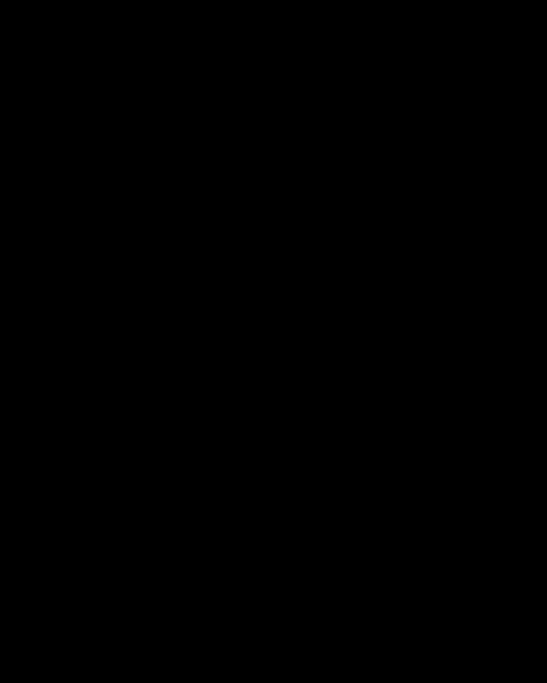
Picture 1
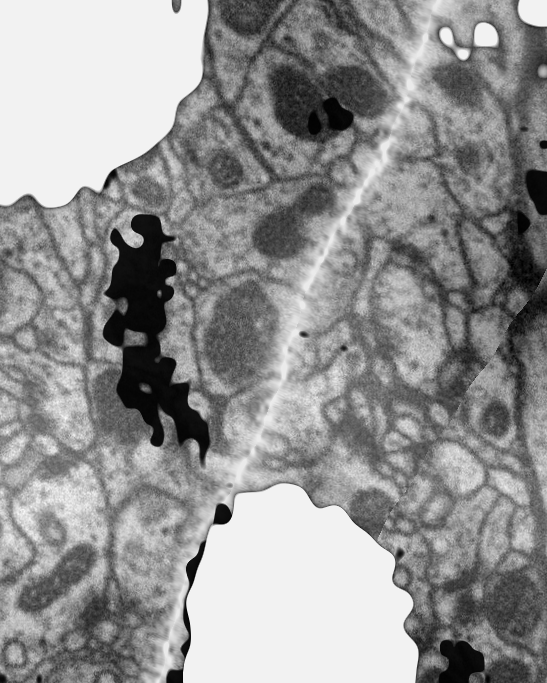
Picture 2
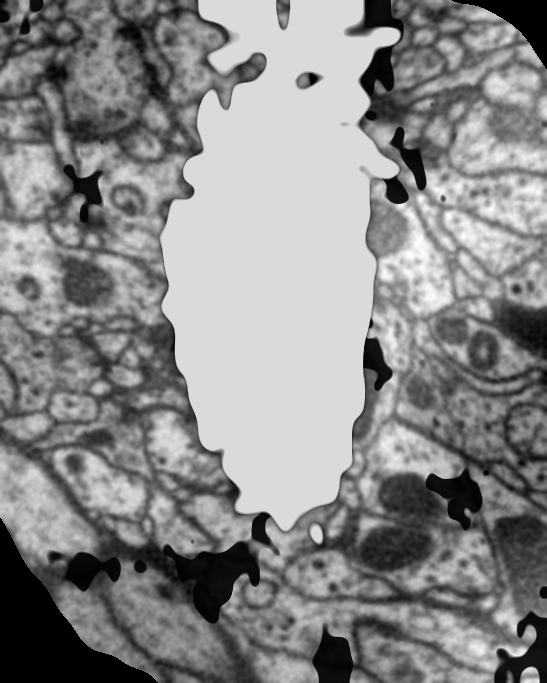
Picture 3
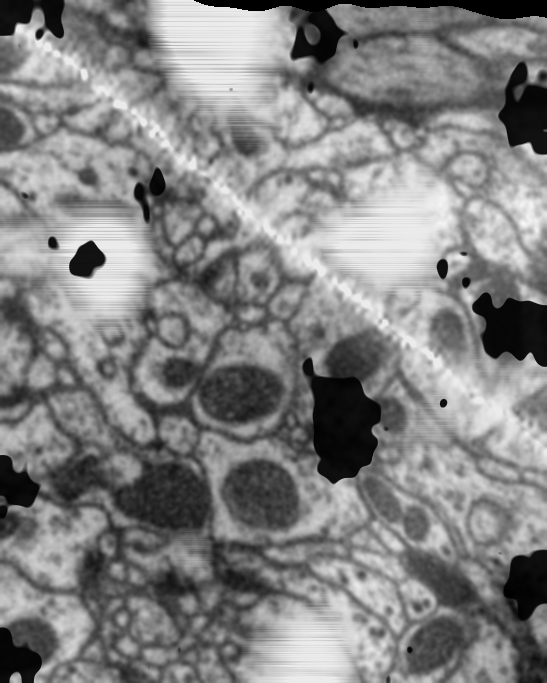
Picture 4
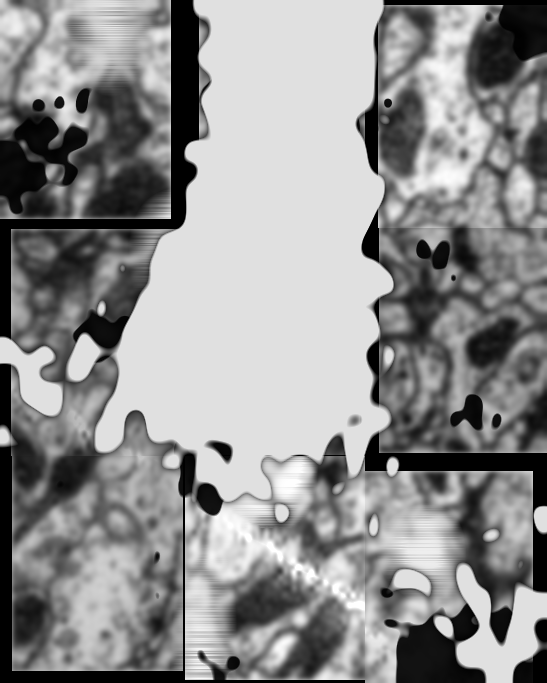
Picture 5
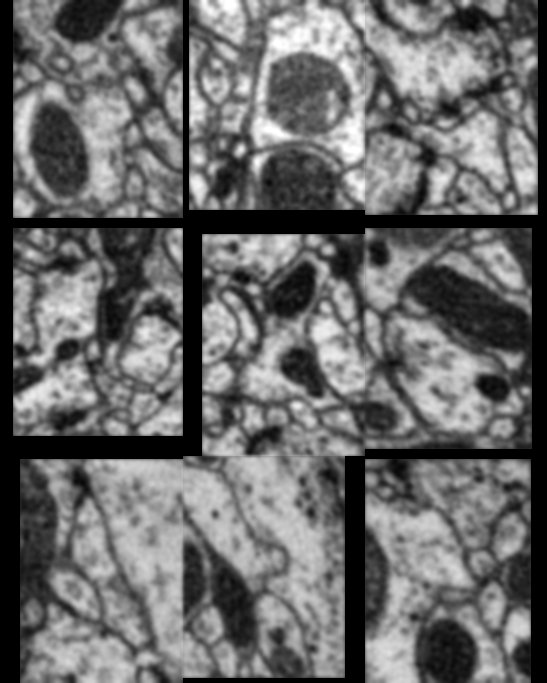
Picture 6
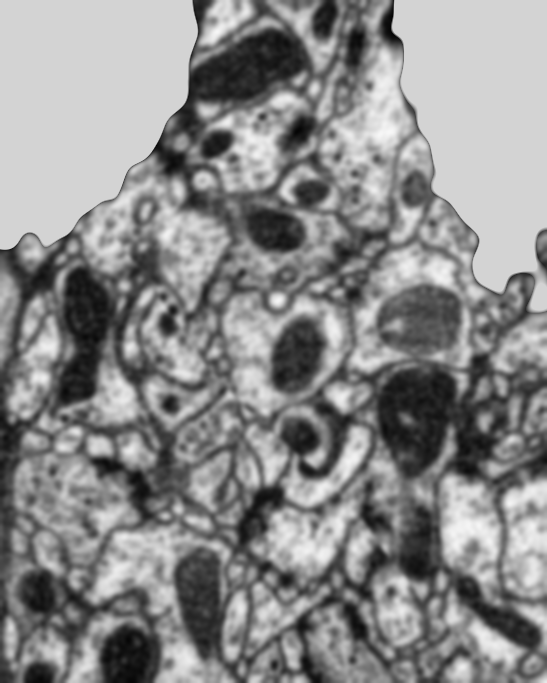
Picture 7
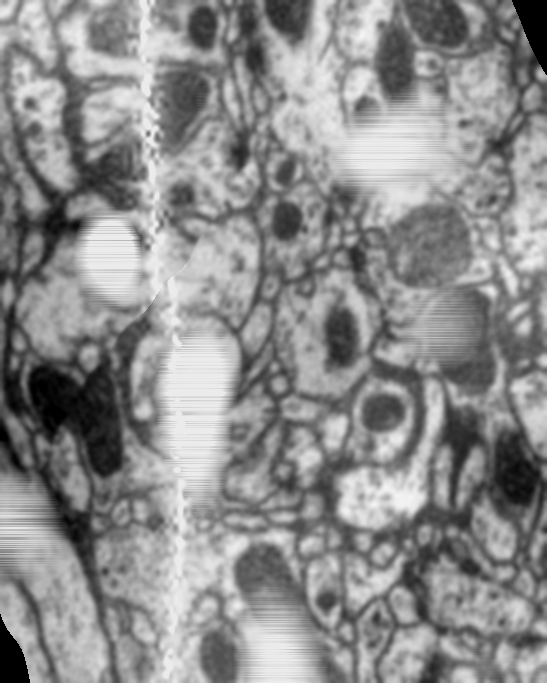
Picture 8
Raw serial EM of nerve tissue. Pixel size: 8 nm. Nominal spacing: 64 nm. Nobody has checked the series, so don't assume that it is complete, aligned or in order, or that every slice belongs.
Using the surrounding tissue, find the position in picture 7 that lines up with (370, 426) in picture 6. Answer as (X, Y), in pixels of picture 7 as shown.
(318, 201)

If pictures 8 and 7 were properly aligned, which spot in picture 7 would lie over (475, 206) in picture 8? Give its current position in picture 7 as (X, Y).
(482, 305)

